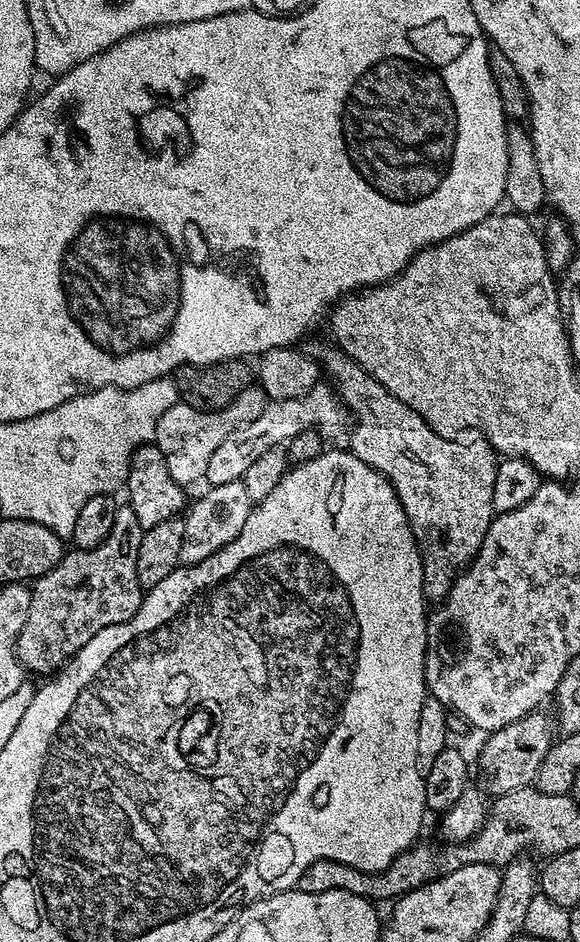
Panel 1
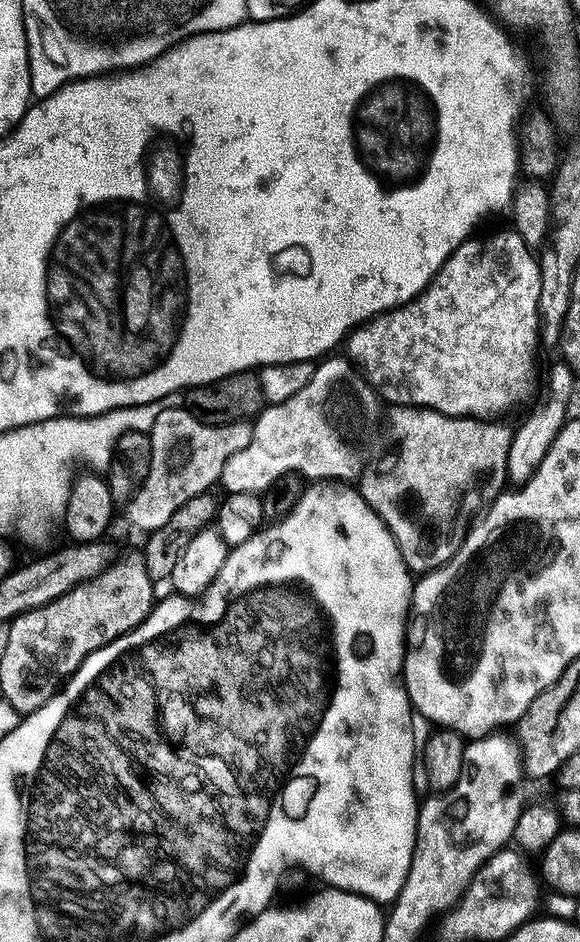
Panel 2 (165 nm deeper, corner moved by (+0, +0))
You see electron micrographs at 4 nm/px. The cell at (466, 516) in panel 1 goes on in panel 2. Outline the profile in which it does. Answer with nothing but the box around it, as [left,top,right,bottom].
[358,404,513,574]

